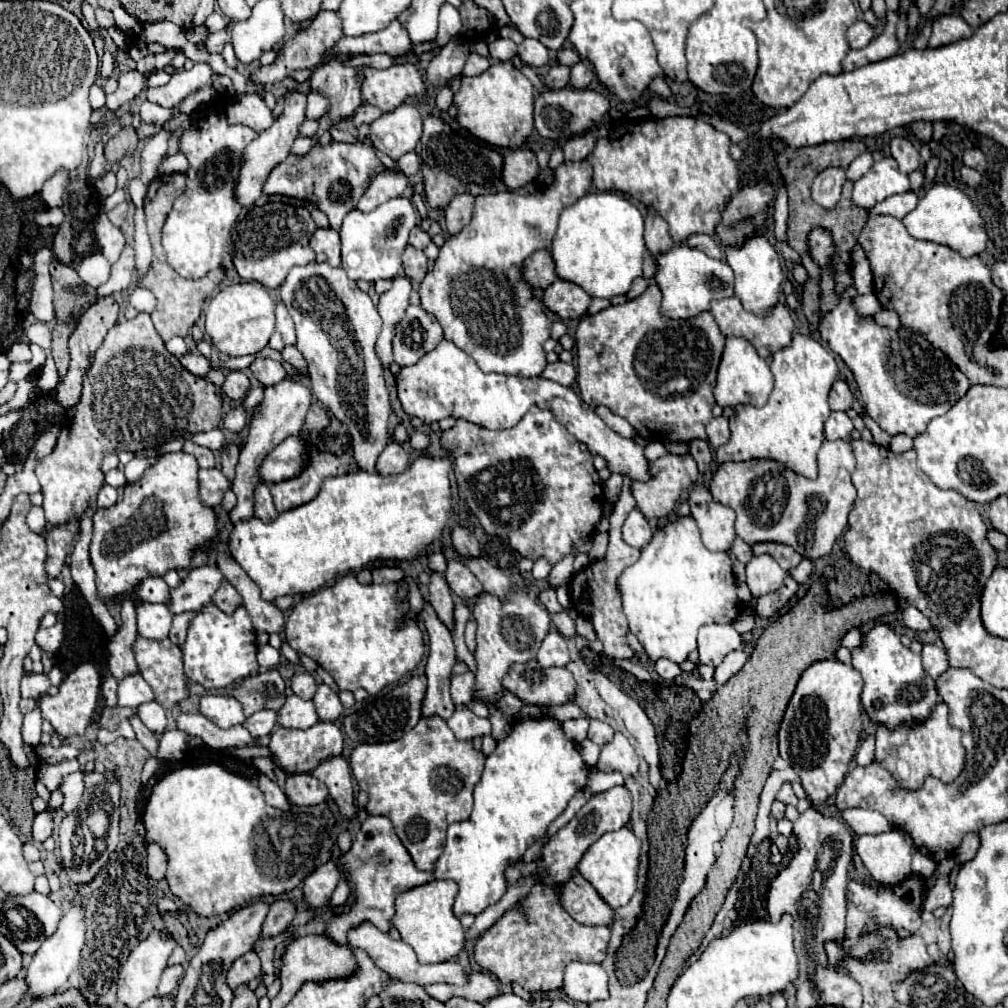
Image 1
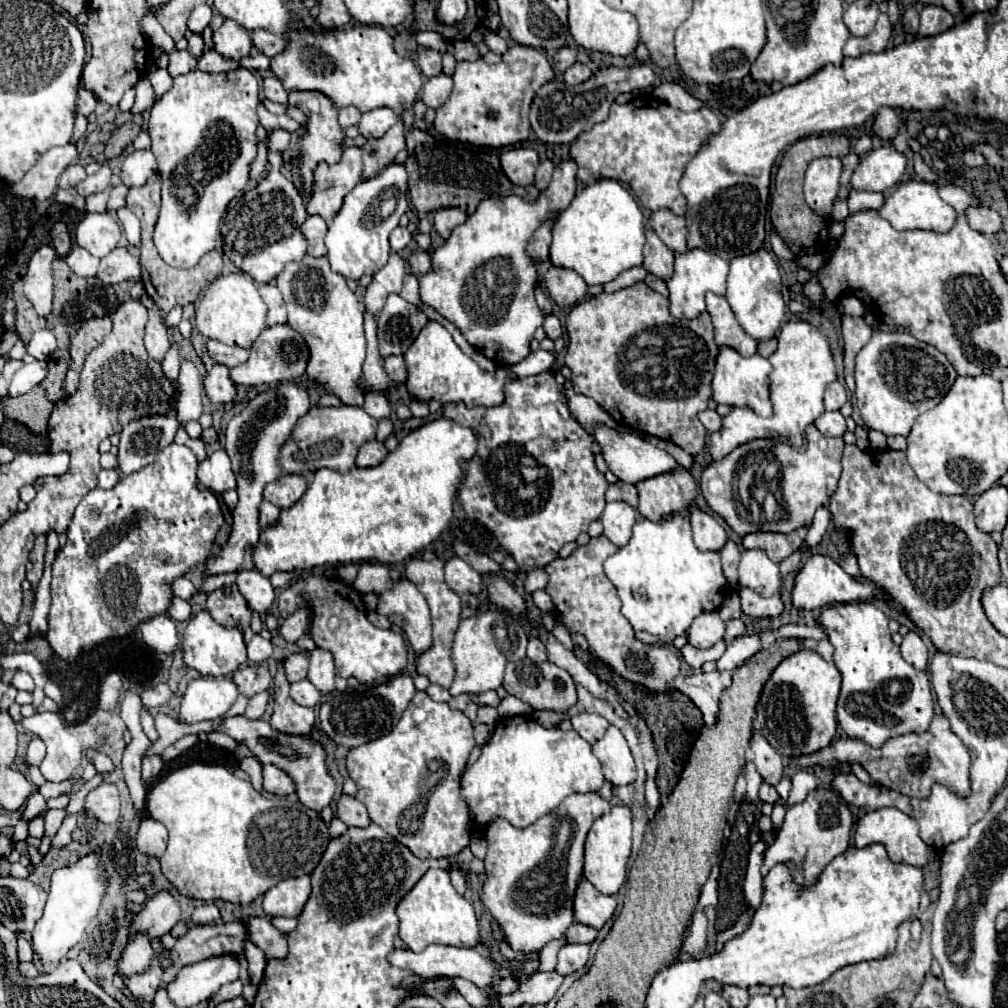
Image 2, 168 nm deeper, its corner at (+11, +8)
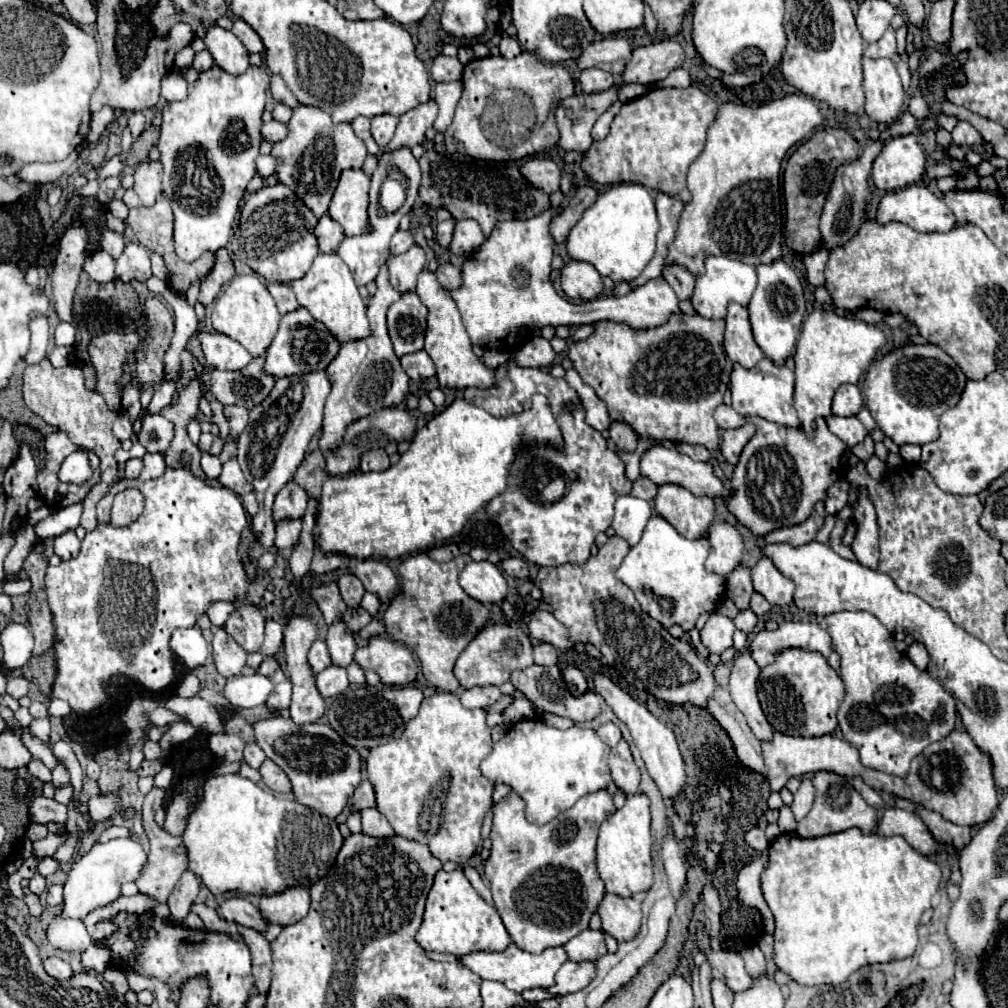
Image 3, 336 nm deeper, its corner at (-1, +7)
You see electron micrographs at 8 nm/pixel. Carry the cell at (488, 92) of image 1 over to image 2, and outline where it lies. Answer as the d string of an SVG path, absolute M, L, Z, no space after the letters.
M514 44L498 64L486 64L482 58L474 62L458 62L454 70L454 90L444 106L436 110L434 128L442 136L474 146L512 146L530 136L528 106L538 90L538 84L554 80L554 70L548 58L536 48Z

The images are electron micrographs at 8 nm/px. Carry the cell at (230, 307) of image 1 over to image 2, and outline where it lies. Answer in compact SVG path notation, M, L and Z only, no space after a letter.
M228 274L216 278L206 294L202 296L198 308L196 308L196 328L206 336L220 340L228 346L240 346L250 348L252 342L258 338L258 334L266 328L266 306L264 300L258 294L256 282L244 274Z

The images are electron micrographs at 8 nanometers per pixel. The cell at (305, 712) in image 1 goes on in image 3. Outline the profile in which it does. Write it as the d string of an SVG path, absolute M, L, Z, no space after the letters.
M326 667L324 671L320 671L320 675L316 675L316 687L318 687L318 693L324 697L324 699L332 699L336 695L340 695L342 691L346 691L348 687L348 679L346 679L346 669L342 667Z

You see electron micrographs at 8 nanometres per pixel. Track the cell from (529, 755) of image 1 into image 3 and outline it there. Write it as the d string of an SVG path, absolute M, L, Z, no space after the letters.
M540 719L518 721L494 743L492 753L480 769L496 785L508 785L526 805L526 819L536 825L550 823L556 815L570 809L580 797L608 789L612 783L608 767L610 747L594 729L570 727L566 731L548 727Z

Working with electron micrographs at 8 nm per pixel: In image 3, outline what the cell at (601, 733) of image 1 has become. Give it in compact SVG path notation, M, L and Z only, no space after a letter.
M604 723L604 725L600 725L600 727L596 729L596 733L598 733L598 737L604 739L604 743L608 743L610 747L614 747L614 745L622 739L622 733L620 733L620 729L618 729L614 723Z

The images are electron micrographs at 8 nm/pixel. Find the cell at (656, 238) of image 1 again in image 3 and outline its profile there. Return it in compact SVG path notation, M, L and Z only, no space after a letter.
M668 263L662 269L662 277L674 289L678 299L690 299L690 295L694 291L694 275L686 267L682 267L678 263Z

